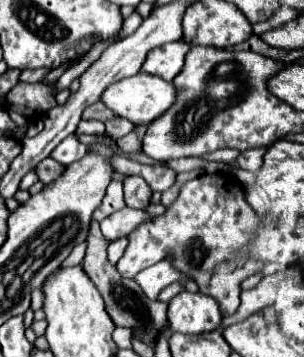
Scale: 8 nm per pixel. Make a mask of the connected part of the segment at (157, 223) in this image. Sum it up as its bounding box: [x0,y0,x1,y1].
[117,172,265,316]

